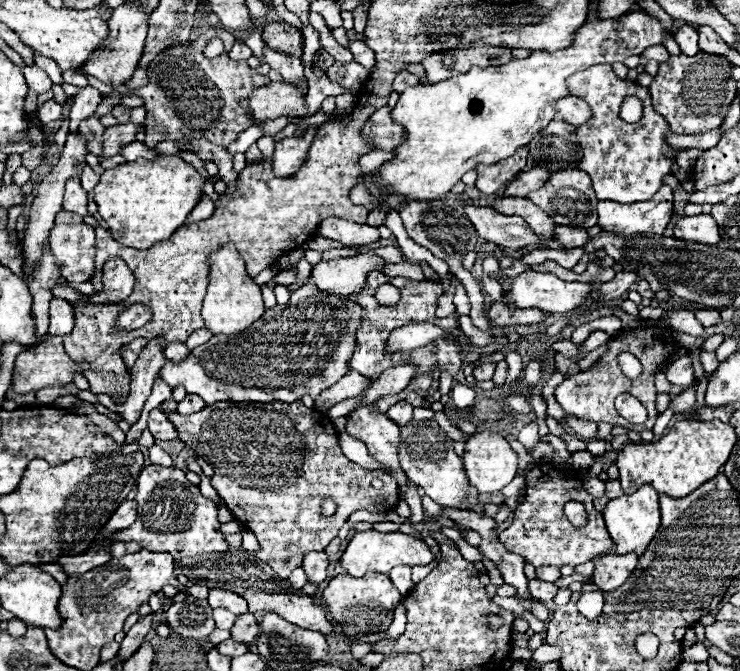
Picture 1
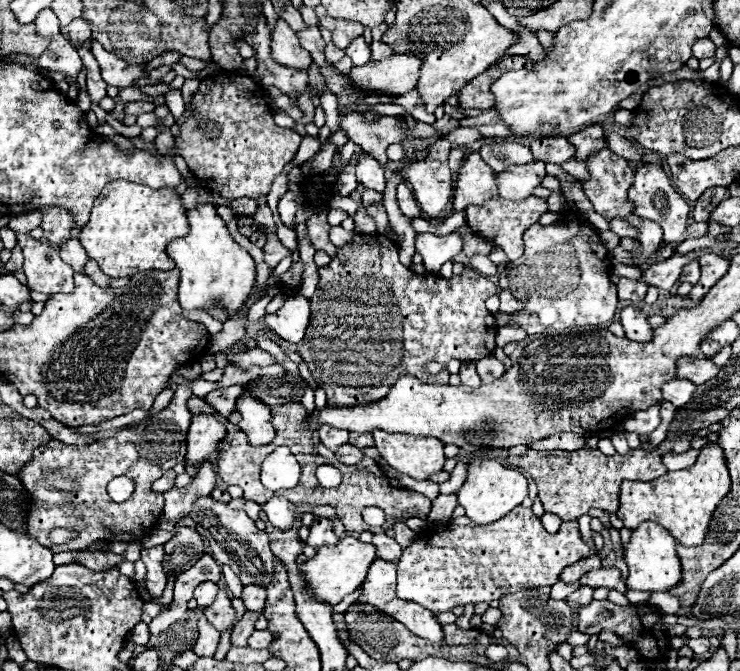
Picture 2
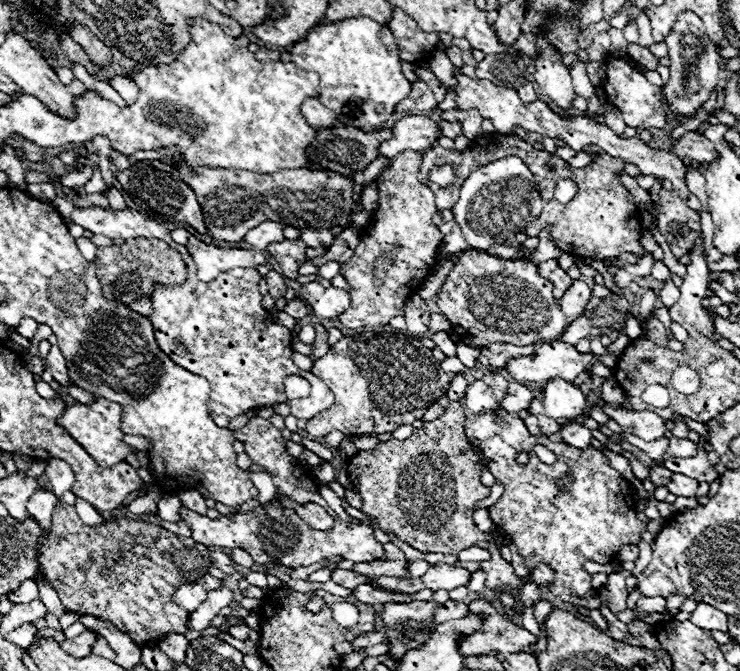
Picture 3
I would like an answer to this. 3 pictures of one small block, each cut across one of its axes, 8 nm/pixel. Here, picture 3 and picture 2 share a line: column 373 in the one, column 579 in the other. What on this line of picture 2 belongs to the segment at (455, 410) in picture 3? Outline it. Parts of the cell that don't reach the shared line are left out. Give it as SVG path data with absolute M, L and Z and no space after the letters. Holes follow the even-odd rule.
M711 424L706 430L699 430L695 435L676 436L670 434L660 445L658 452L644 452L640 448L630 450L628 454L620 456L604 456L600 450L594 450L590 446L584 446L580 450L568 452L568 450L556 450L556 452L528 452L522 456L510 456L506 462L510 466L524 468L532 480L538 484L540 500L544 504L546 512L552 512L562 518L562 522L578 520L582 514L588 514L590 508L614 512L618 510L618 492L622 480L640 480L650 482L662 474L666 474L666 468L662 466L662 456L670 451L676 453L686 452L690 449L691 440L695 436L705 437L710 432L718 432L722 424Z

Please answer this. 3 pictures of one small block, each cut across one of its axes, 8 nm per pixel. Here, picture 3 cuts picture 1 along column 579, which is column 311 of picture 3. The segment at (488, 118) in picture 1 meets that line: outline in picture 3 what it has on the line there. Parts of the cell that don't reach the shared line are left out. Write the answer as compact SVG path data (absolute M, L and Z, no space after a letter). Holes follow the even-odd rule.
M346 18L312 28L306 40L290 48L298 68L320 76L320 102L336 112L342 126L376 130L394 112L394 106L408 98L410 82L400 72L398 46L388 26L370 18Z

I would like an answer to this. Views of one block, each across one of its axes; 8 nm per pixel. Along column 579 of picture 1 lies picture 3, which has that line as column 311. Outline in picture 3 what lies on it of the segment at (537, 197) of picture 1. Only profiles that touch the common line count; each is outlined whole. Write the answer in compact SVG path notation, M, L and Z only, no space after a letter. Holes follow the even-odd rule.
M176 162L180 178L196 192L210 236L226 242L240 242L248 230L264 220L294 228L330 228L348 224L352 212L354 182L338 172L292 168L276 174L256 174L250 170L188 168Z

